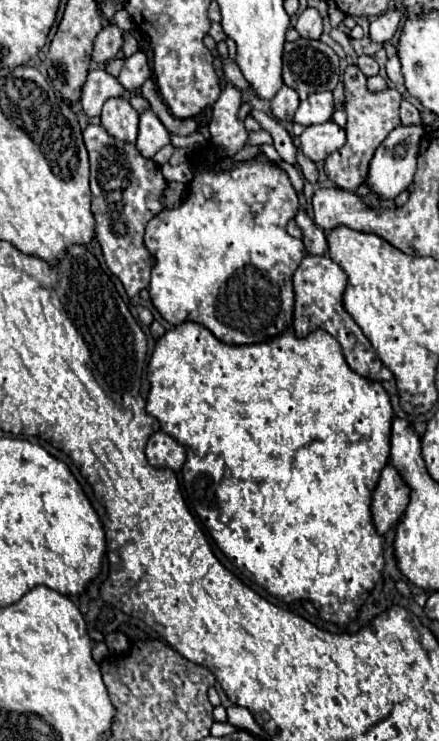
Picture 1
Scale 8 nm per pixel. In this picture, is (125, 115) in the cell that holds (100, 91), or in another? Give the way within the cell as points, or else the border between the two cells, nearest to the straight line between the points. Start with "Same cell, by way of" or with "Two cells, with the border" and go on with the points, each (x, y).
Two cells, with the border (97, 119), (101, 115), (103, 104), (106, 103), (108, 99), (118, 98), (119, 96), (125, 96)

